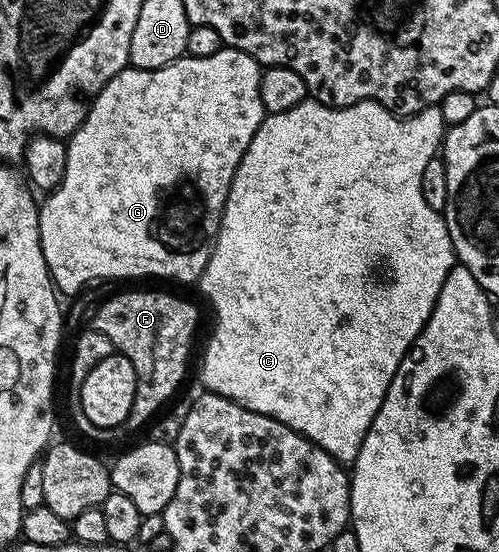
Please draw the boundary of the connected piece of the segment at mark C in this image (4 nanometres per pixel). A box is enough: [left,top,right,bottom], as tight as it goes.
[200,98,456,466]

